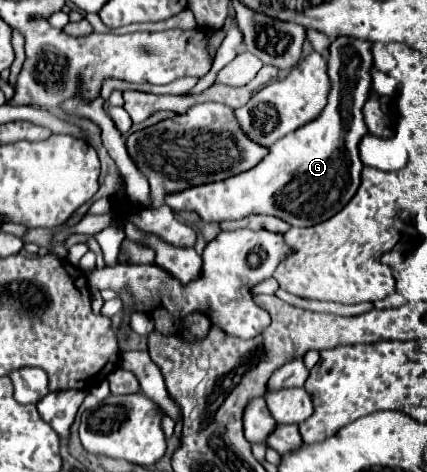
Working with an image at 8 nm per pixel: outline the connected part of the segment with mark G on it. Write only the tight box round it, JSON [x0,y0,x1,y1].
[165,36,373,226]

